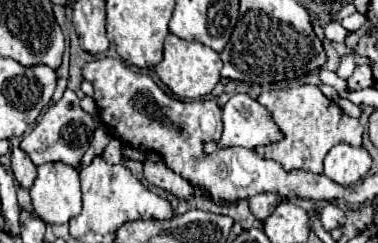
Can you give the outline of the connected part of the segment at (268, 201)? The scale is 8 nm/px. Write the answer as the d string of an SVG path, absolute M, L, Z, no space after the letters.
M257 194L257 196L249 198L249 206L251 206L251 212L257 216L257 220L265 222L265 218L277 206L277 196L275 194Z

